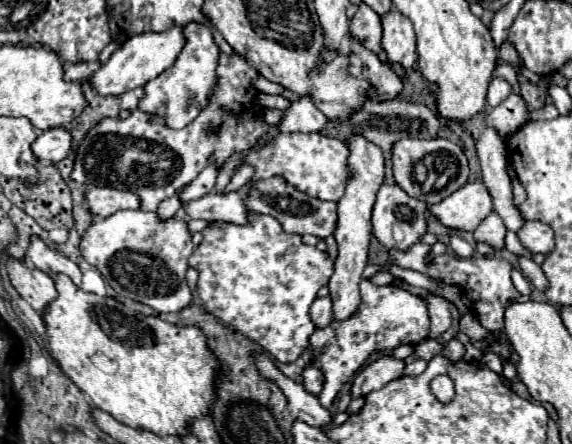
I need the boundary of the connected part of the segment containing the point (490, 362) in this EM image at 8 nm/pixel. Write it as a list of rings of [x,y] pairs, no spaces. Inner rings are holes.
[[[486,352],[480,362],[482,362],[486,368],[492,368],[494,372],[502,372],[502,358],[500,358],[498,354],[494,354],[494,352]]]

